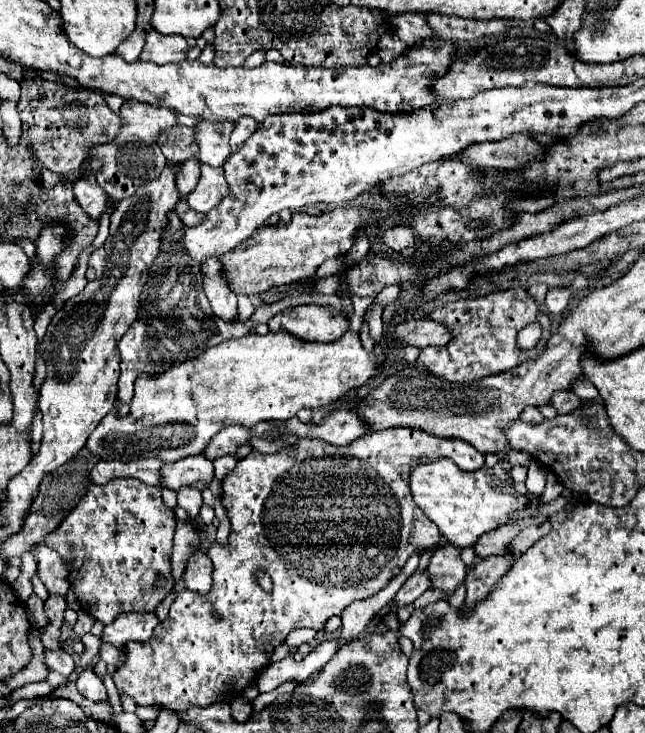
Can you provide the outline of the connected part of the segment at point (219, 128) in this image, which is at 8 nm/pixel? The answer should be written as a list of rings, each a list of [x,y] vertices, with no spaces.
[[[200,121],[194,127],[200,163],[220,167],[226,161],[226,157],[232,153],[228,145],[230,133],[232,133],[230,121],[222,121],[220,125],[212,125],[212,121]]]

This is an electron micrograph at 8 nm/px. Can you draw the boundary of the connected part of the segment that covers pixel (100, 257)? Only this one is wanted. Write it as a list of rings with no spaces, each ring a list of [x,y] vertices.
[[[96,249],[88,261],[88,271],[86,271],[88,281],[102,277],[104,269],[106,269],[106,253],[104,253],[104,249]]]

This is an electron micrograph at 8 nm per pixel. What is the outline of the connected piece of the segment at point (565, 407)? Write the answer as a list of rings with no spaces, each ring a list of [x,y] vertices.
[[[556,391],[550,397],[550,407],[554,407],[558,413],[570,413],[572,409],[576,409],[576,405],[580,405],[582,401],[572,393],[572,391]]]

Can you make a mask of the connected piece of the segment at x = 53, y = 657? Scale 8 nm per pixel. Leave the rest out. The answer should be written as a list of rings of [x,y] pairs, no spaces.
[[[52,651],[52,653],[46,653],[46,665],[58,673],[62,673],[64,677],[70,677],[76,663],[74,663],[74,657],[68,653],[68,651]]]

